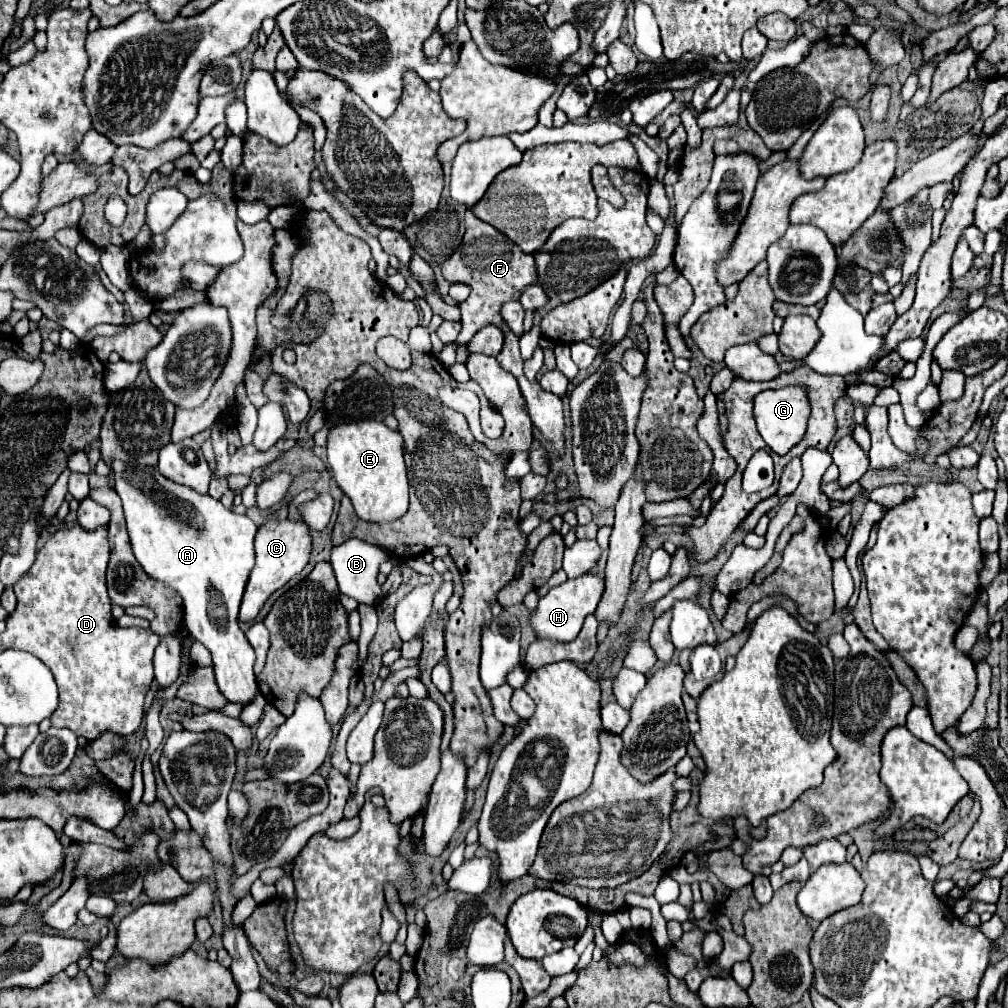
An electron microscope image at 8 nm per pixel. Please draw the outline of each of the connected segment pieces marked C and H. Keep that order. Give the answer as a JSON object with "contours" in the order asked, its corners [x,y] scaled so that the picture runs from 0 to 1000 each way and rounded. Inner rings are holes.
{"contours":[[[[283,514],[283,516],[263,518],[253,532],[253,562],[251,562],[245,581],[243,581],[237,615],[251,617],[253,611],[257,609],[259,601],[263,599],[263,595],[273,585],[277,585],[281,579],[285,579],[291,571],[295,571],[305,562],[307,552],[309,552],[309,530],[301,516]]],[[[580,569],[568,575],[559,577],[557,581],[549,583],[547,587],[543,587],[533,601],[533,607],[527,609],[527,623],[535,633],[547,633],[547,635],[555,635],[555,637],[566,637],[570,635],[570,631],[576,625],[576,619],[580,615],[580,611],[588,609],[596,591],[600,587],[600,575],[592,569]]]]}

